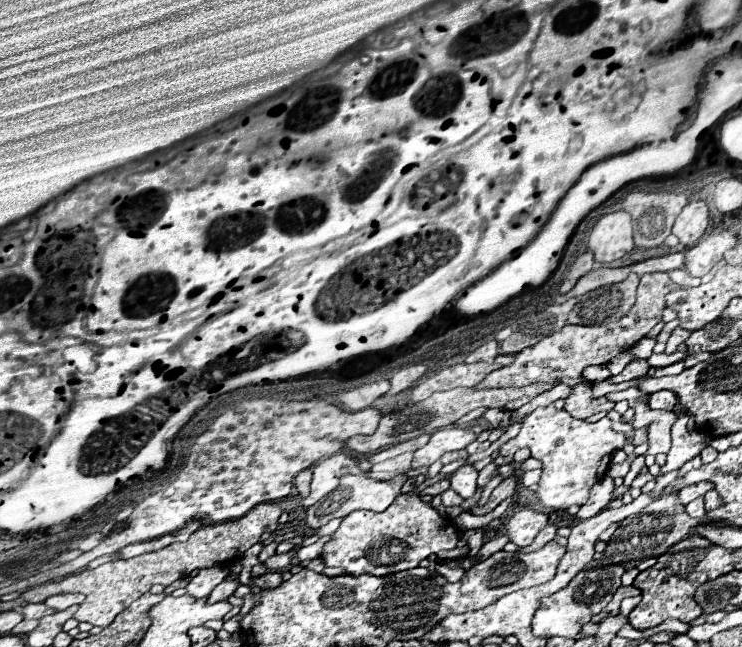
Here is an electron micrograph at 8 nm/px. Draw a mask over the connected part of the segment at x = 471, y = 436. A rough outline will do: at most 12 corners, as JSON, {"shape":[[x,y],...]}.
{"shape":[[439,429],[415,451],[411,467],[429,467],[443,453],[465,449],[477,435]]}

